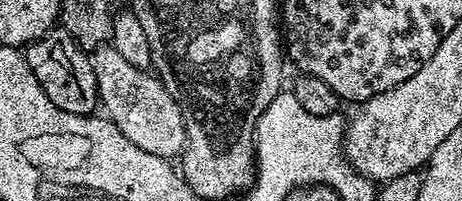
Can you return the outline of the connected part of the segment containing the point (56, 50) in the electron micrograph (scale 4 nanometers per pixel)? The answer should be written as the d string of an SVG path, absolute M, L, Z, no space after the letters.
M54 27L37 41L24 46L23 52L35 79L39 79L39 87L43 87L47 99L51 99L59 111L84 117L98 112L99 98L90 54L82 49L81 44L67 30Z

